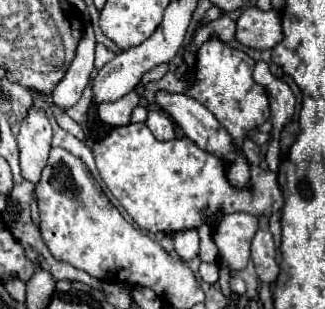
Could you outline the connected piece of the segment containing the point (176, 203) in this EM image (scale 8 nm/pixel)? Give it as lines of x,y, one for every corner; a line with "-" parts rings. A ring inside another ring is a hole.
129,122
115,126
103,140
93,144
93,156
101,180
111,194
121,202
129,216
149,232
181,232
199,228
207,214
223,212
249,212
259,218
259,230
251,244
251,260
255,262
261,282
275,282
279,266
275,262
275,242
269,232
271,212
283,208
283,196
277,184
277,174
251,166
251,186
247,190
235,190
227,182
227,162
203,152
189,138
175,138
171,142
159,142
143,122

